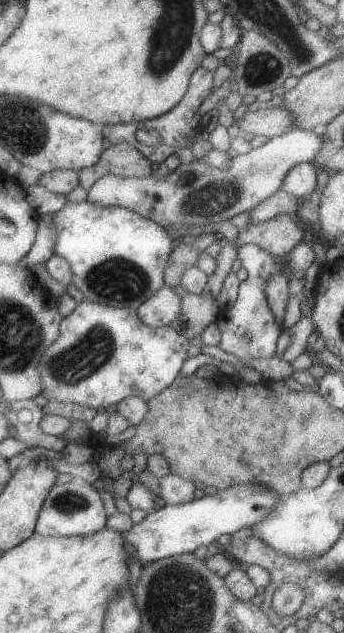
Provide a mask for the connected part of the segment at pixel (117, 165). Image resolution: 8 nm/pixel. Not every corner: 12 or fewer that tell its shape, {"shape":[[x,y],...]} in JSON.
{"shape":[[129,143],[103,150],[95,165],[77,171],[88,190],[107,174],[125,178],[153,173]]}

